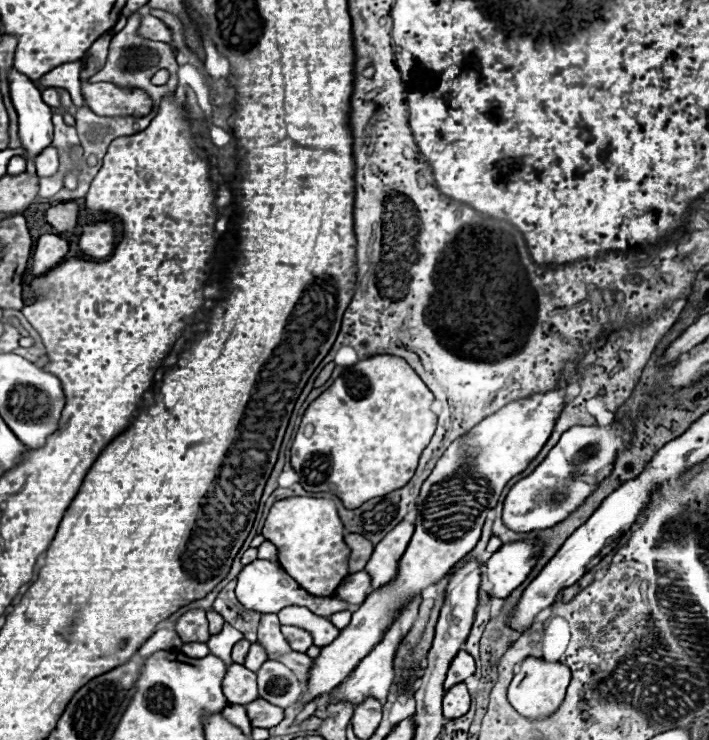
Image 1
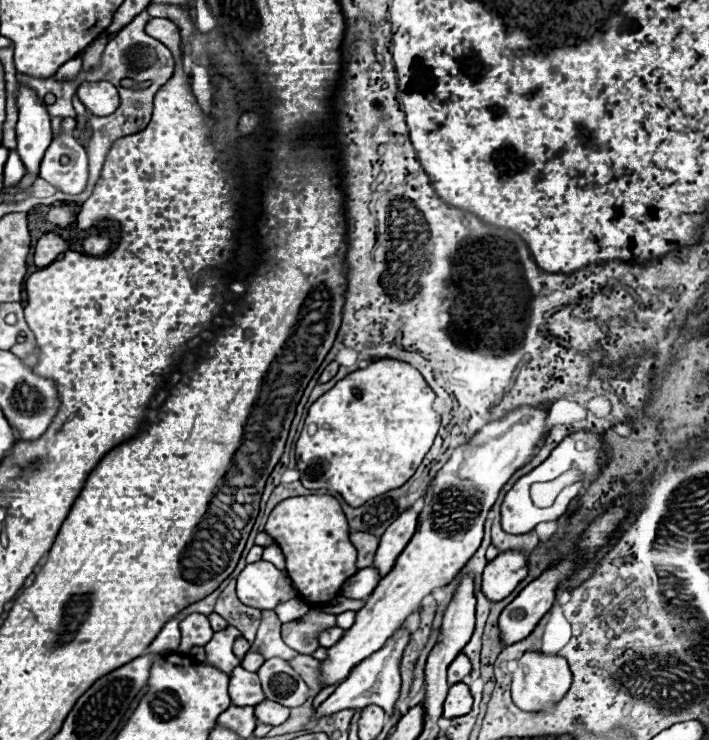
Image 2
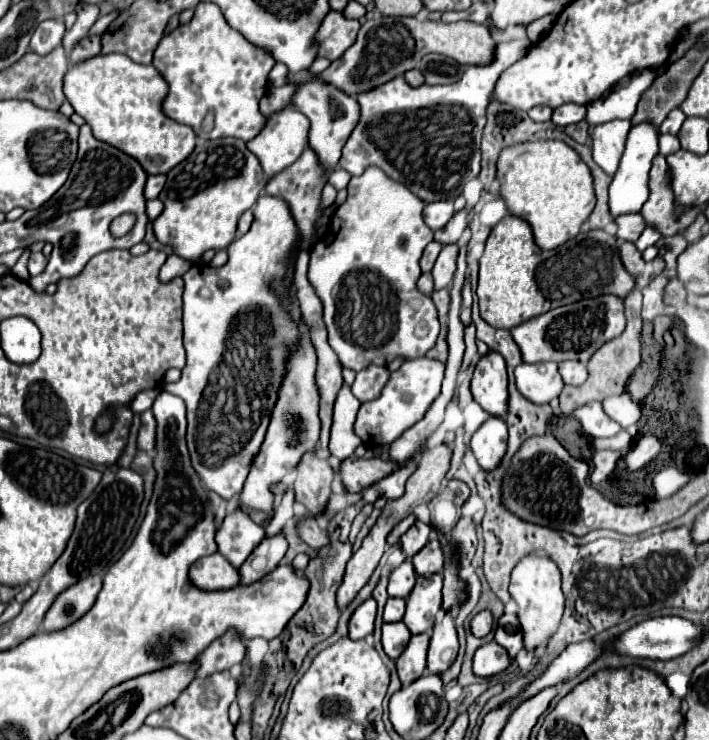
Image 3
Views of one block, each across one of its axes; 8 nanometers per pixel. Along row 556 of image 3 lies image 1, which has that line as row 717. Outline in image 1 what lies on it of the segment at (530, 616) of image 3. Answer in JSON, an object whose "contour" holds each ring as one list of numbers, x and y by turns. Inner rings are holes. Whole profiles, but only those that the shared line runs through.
{"contour":[[526,658,520,664,520,670,514,674,514,680,508,688,508,700,510,700,512,708,516,712,520,712,520,716,524,716,524,718,530,718,530,720,548,718,564,702,568,684,570,684,570,670,564,664,546,662,546,660,538,660,538,658]]}

